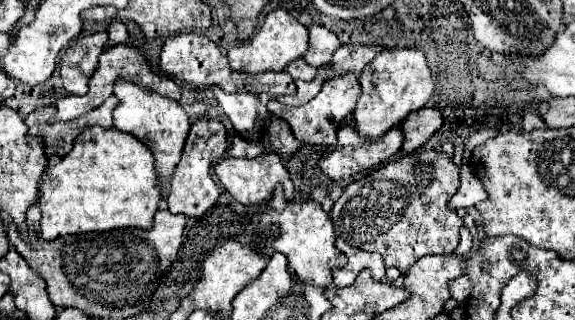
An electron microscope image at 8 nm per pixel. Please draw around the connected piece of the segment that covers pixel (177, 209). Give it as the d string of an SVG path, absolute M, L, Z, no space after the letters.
M198 119L192 125L190 135L188 135L186 145L184 145L184 151L182 151L182 159L176 165L174 175L170 179L170 195L168 195L168 211L170 213L200 217L208 209L214 207L214 203L220 197L220 187L212 179L210 167L216 161L220 161L220 157L224 157L226 147L228 147L226 129L220 121L216 121L216 119Z

